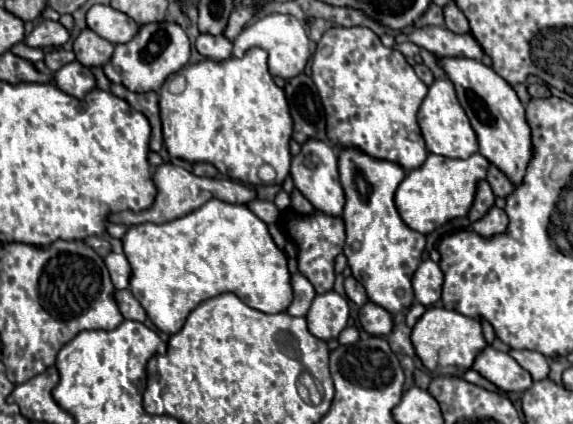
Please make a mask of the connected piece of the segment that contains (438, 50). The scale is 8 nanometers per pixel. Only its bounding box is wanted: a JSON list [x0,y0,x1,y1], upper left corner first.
[395,26,485,60]

